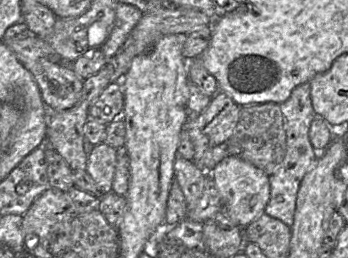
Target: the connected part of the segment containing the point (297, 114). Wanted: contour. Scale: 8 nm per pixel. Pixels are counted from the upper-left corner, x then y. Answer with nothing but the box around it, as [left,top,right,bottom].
[264,83,318,227]

